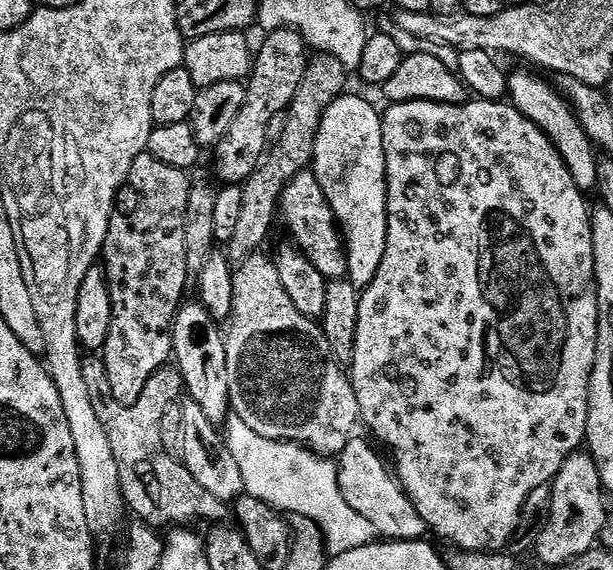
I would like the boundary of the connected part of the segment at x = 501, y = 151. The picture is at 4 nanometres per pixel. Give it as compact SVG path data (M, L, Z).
M468 99L459 105L438 104L437 101L409 101L400 104L392 103L382 113L383 117L383 149L387 163L387 241L385 242L385 258L381 258L381 270L377 270L377 278L369 287L362 289L359 298L359 317L357 318L357 342L353 350L353 358L349 365L351 385L357 394L360 421L388 448L395 452L393 462L394 477L400 487L413 502L417 512L426 522L432 533L436 532L441 539L447 540L448 545L473 550L474 552L501 552L512 543L519 520L523 517L523 509L527 507L527 499L533 490L550 485L561 466L573 452L580 451L581 445L587 438L587 415L589 414L589 386L595 365L595 351L597 350L597 294L595 293L595 267L593 266L593 234L591 233L592 209L587 208L584 189L573 182L573 174L569 174L563 156L555 149L554 142L525 114L521 114L510 103L498 100Z

